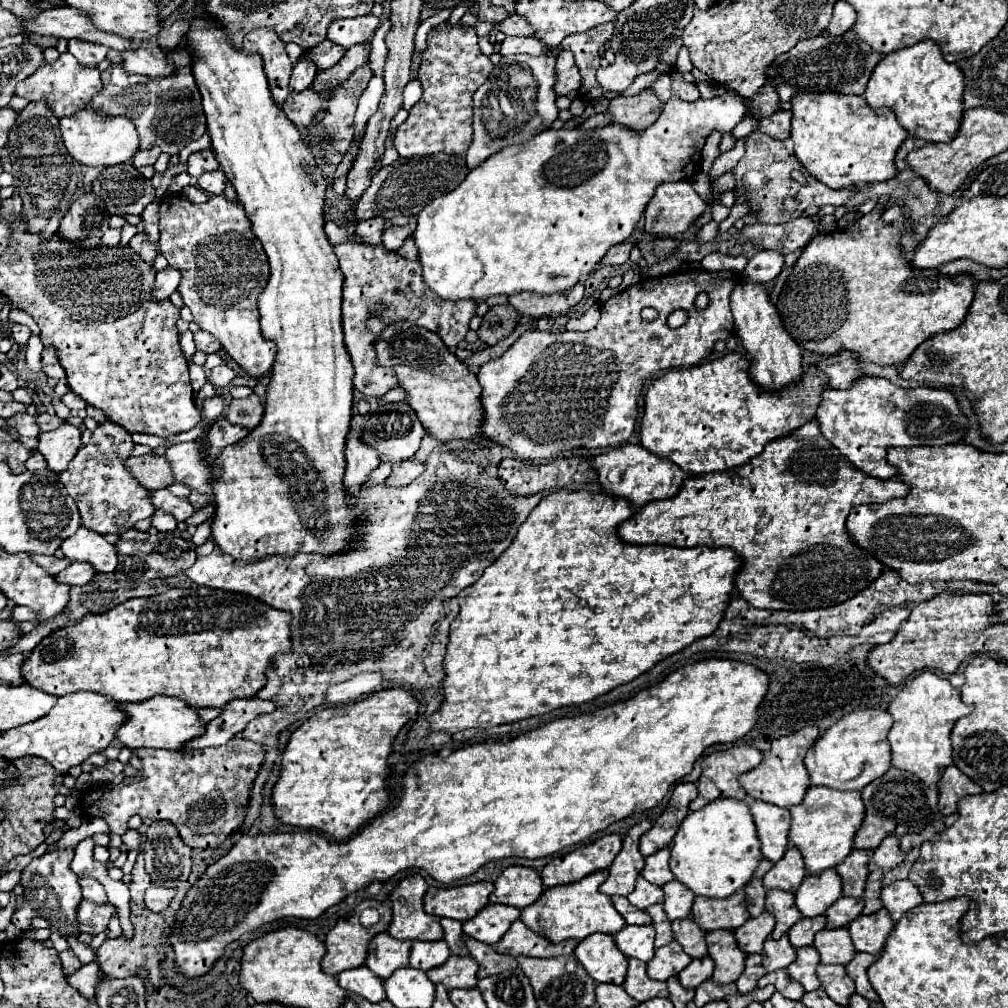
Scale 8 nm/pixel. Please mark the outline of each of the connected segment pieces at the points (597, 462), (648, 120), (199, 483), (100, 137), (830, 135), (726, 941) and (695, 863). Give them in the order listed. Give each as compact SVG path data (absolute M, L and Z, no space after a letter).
M632 443L614 447L608 453L592 457L590 465L596 469L602 489L606 493L610 493L612 497L630 501L630 505L634 509L640 509L642 505L646 505L648 501L654 501L654 499L672 497L682 487L682 481L690 477L676 463L672 463L668 459L660 459L654 453L646 451L642 445L632 445Z
M646 89L646 93L636 97L616 97L610 101L610 107L606 113L610 113L612 123L634 129L636 133L642 133L646 127L650 127L662 111L662 103L658 97L654 97L652 89Z
M178 443L166 449L166 461L174 473L176 483L184 483L192 491L202 495L212 495L208 485L210 481L210 465L198 457L198 447L194 443Z
M84 109L78 117L60 119L60 131L66 151L82 165L100 167L100 165L116 165L130 163L134 153L138 151L138 133L134 123L126 117L102 117L92 109Z
M804 93L792 97L794 155L820 183L842 189L854 183L876 183L896 175L894 153L908 137L890 109L870 109L862 95Z
M710 931L706 933L708 955L714 959L714 975L716 983L732 983L740 977L744 969L746 953L738 947L732 931Z
M718 799L698 811L690 811L672 839L670 869L694 895L728 897L744 887L760 861L760 841L750 817L748 801Z

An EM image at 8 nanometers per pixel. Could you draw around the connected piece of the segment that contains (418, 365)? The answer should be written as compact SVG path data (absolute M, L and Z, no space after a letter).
M396 321L382 329L374 341L378 365L394 369L398 387L406 391L406 403L414 409L426 433L438 441L474 439L480 433L480 385L474 373L444 345L444 341L414 325L412 321Z

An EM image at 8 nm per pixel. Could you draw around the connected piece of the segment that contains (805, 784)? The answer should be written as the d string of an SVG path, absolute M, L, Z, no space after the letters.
M806 727L796 733L774 739L770 753L762 759L762 763L740 777L740 785L746 789L748 797L760 799L760 801L766 801L766 803L772 803L778 807L786 807L786 809L792 805L798 805L804 799L806 789L810 787L810 777L806 773L802 759L806 755L806 751L810 749L810 745L814 745L814 741L818 741L818 737L820 737L820 729Z

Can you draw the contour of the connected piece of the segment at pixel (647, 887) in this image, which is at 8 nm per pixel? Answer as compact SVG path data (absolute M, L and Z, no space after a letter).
M638 877L634 891L628 895L628 901L638 909L646 909L654 903L662 903L664 901L664 891L658 885L648 883L644 877Z

